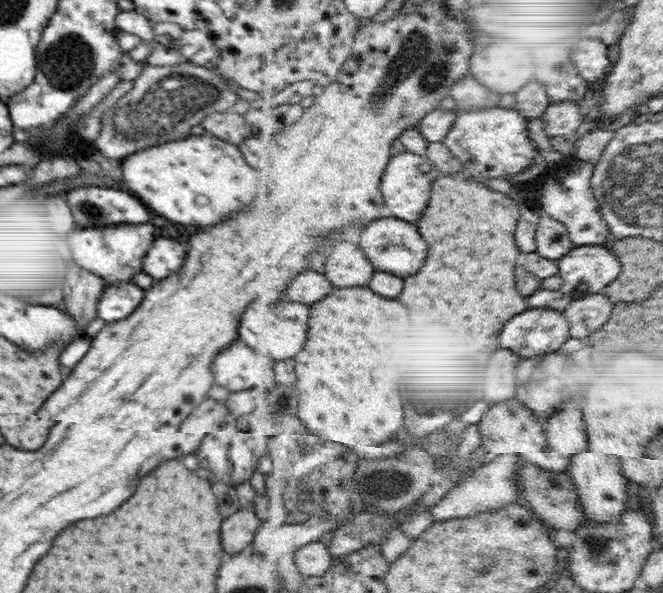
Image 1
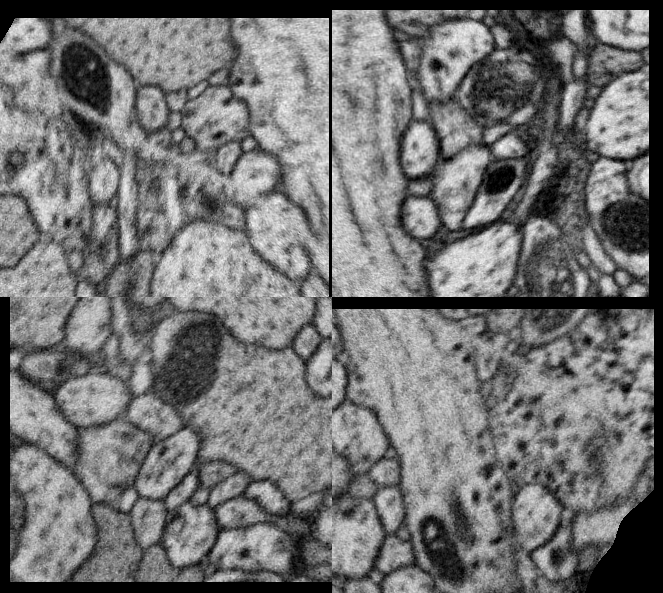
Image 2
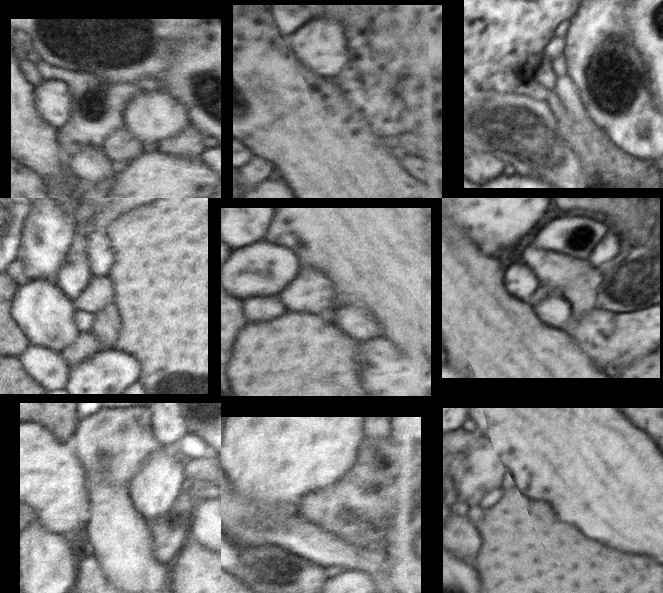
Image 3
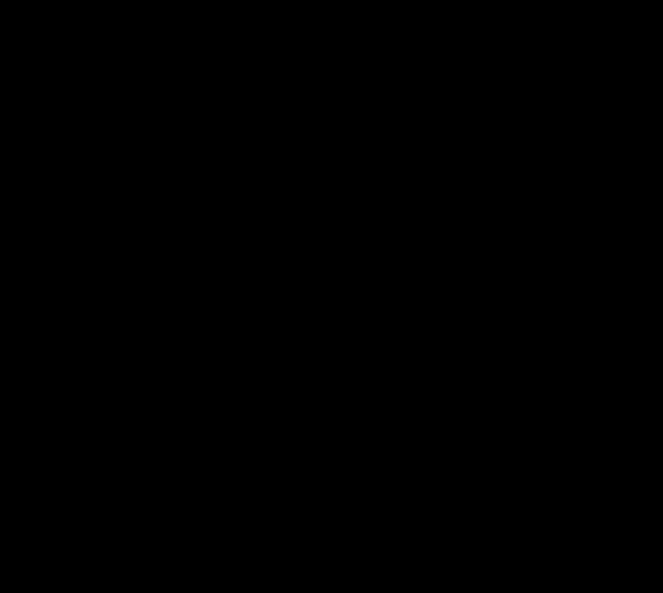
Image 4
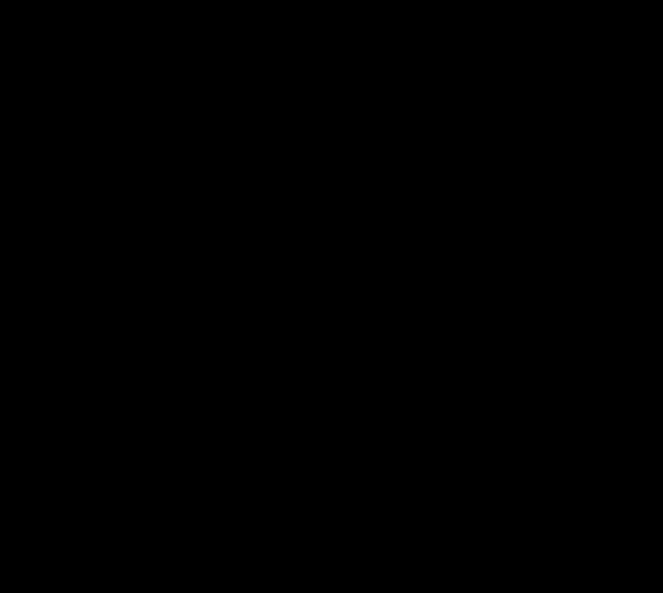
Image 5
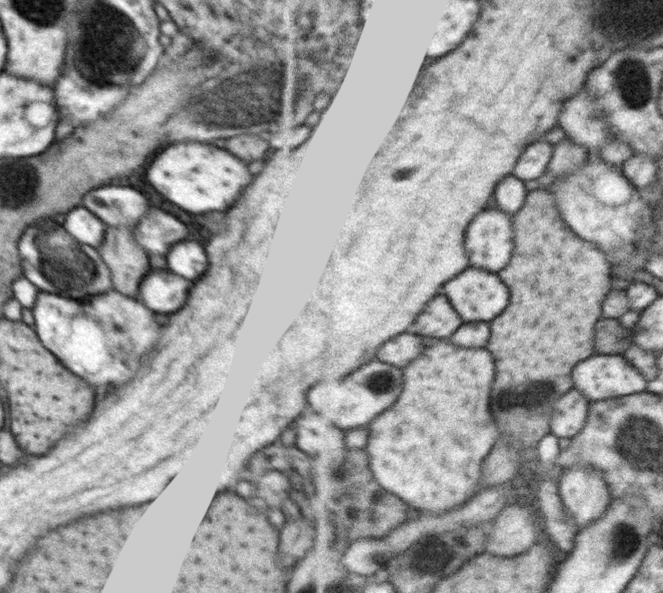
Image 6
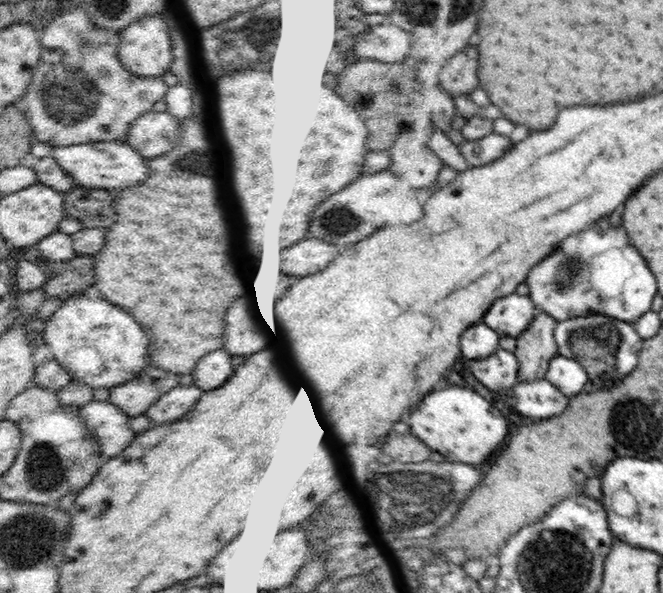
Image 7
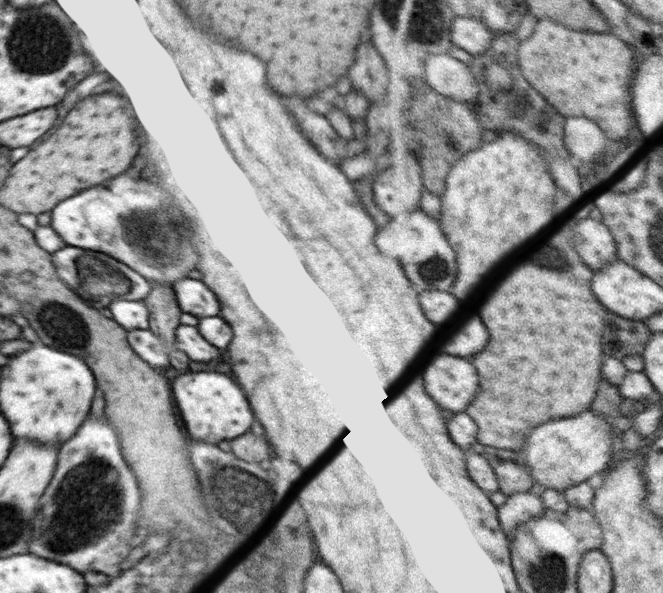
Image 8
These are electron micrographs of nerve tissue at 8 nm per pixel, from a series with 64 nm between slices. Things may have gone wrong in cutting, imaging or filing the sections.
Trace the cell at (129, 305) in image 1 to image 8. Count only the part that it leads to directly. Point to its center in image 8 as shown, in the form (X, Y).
(197, 299)

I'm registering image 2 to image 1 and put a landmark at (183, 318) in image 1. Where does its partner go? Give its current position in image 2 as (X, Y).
(344, 168)

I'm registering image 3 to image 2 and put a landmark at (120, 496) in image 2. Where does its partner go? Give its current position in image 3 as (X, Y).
(88, 416)

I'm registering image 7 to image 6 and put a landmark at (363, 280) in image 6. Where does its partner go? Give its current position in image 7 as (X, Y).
(346, 336)

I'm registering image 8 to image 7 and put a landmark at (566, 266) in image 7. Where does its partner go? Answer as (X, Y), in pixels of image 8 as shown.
(155, 233)

